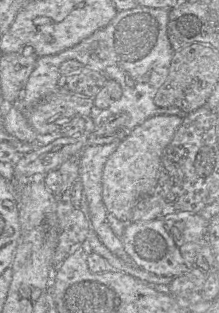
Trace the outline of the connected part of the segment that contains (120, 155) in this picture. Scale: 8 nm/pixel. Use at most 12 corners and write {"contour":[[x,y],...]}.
{"contour":[[183,118],[135,127],[103,170],[106,210],[130,223]]}

